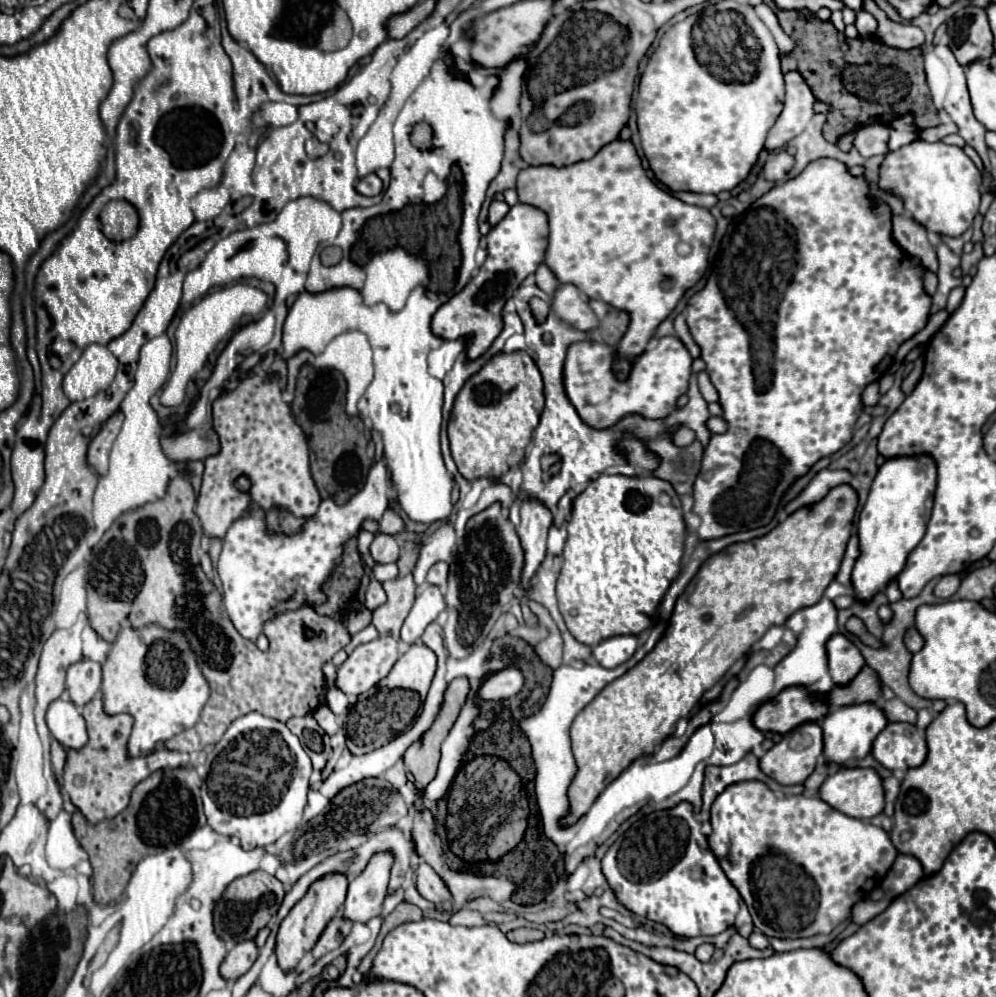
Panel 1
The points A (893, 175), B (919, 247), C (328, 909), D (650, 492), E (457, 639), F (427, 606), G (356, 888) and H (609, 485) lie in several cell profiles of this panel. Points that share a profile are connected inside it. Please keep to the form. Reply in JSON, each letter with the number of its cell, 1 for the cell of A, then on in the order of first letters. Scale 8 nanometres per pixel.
{"A":1,"B":2,"C":3,"D":4,"E":5,"F":6,"G":7,"H":4}

